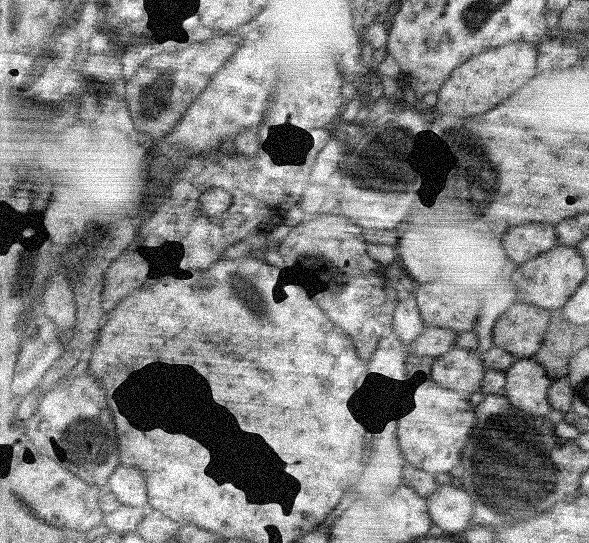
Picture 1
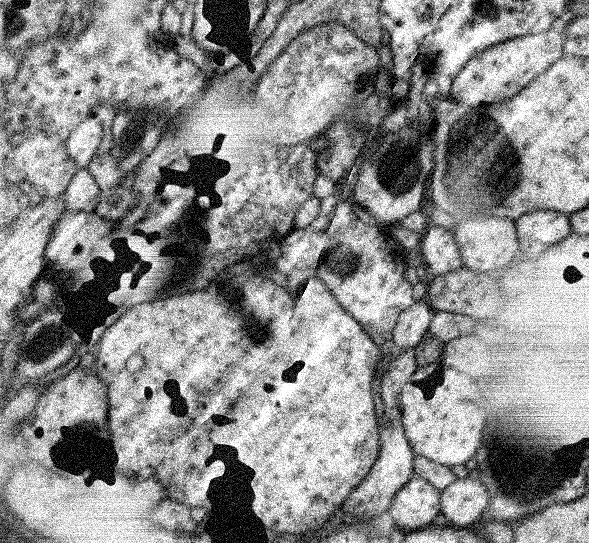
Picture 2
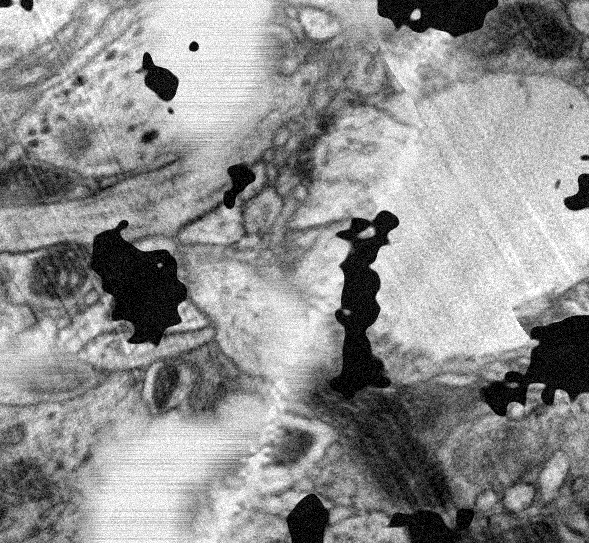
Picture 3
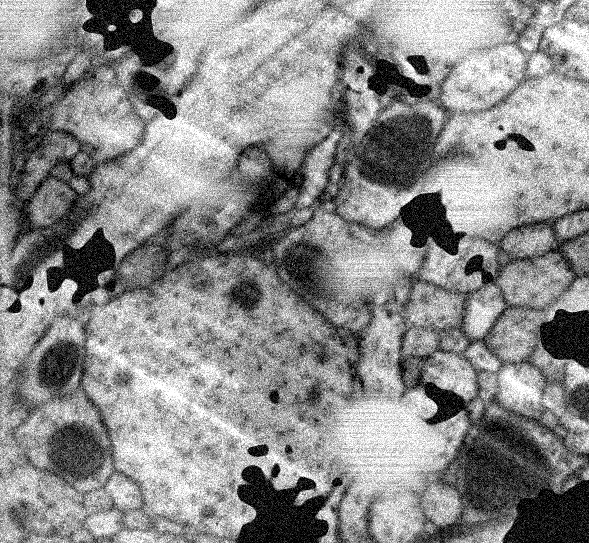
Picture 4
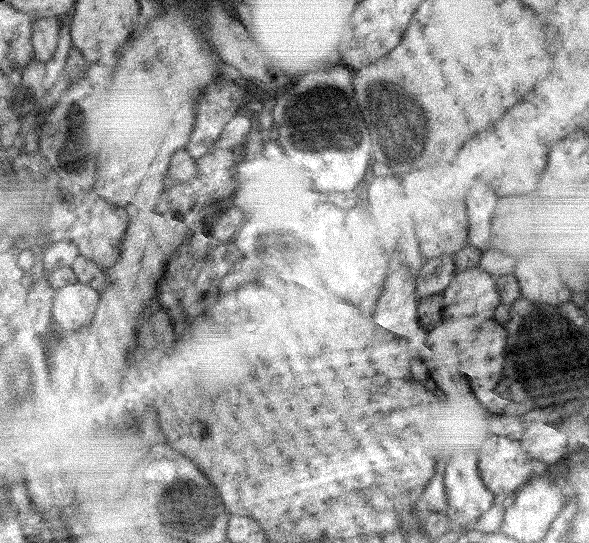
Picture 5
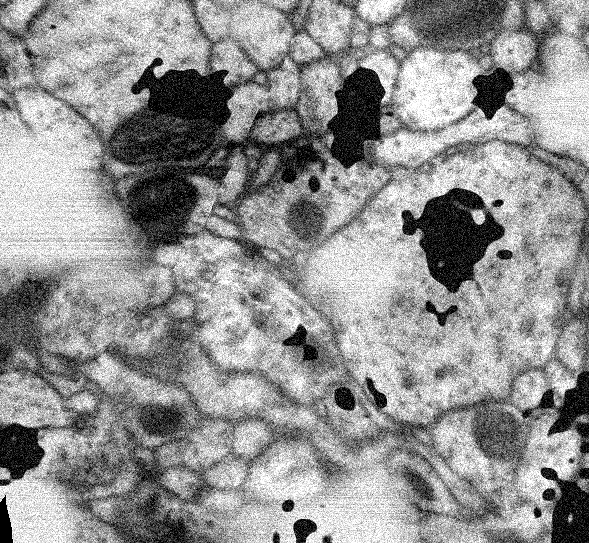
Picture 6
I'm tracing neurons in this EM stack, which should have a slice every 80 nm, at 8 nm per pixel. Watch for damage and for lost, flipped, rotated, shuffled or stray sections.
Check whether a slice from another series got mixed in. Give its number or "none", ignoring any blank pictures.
3

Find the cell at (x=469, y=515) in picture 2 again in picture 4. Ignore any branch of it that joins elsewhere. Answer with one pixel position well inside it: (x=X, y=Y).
(x=442, y=502)

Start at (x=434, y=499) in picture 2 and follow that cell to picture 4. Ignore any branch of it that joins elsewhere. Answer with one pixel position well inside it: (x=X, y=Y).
(x=397, y=519)

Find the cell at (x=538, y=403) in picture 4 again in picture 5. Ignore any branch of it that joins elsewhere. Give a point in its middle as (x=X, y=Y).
(x=540, y=274)

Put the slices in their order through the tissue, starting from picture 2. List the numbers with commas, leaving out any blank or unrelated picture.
2, 6, 1, 5, 4

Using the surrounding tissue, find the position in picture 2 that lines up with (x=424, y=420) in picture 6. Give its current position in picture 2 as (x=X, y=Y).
(x=94, y=370)

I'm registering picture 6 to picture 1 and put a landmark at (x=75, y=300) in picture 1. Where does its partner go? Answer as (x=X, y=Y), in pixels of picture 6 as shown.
(x=378, y=459)

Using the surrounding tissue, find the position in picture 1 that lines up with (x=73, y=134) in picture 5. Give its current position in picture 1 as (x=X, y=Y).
(x=160, y=76)

